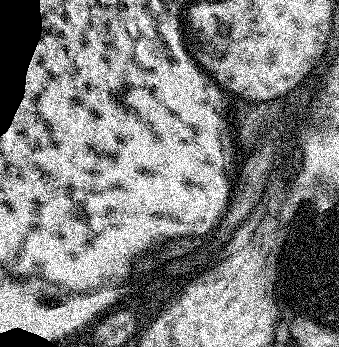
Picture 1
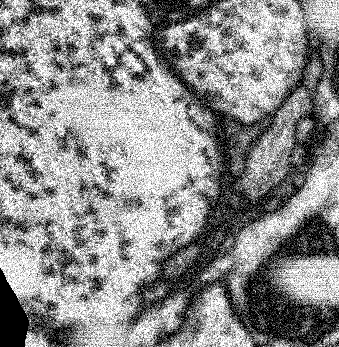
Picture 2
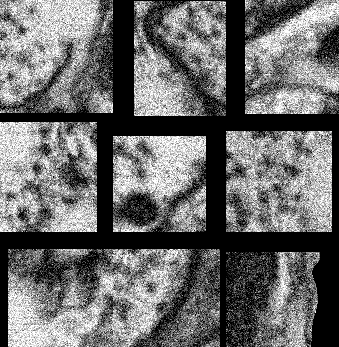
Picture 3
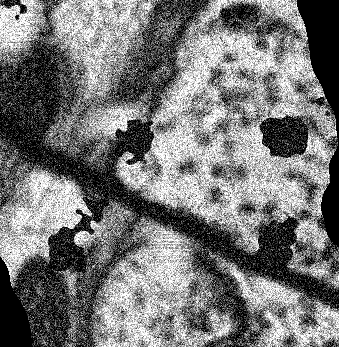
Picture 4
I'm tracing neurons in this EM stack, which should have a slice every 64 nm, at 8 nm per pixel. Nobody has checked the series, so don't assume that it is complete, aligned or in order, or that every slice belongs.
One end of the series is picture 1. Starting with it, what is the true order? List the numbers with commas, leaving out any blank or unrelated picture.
1, 4, 2, 3

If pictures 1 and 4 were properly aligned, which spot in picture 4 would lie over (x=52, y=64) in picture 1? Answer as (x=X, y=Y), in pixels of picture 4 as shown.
(x=309, y=224)

